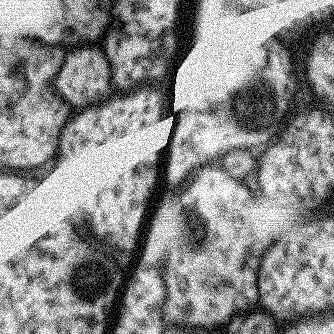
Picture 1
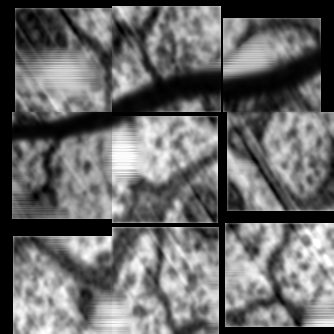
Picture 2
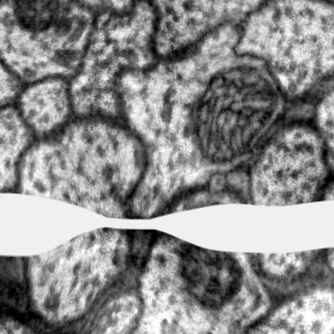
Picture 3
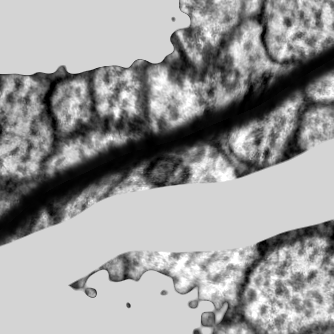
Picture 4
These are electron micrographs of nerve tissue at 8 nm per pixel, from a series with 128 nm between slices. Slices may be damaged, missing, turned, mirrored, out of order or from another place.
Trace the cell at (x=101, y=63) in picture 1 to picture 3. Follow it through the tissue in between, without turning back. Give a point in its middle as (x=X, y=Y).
(x=43, y=105)

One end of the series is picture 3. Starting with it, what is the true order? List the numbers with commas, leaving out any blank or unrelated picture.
3, 2, 4, 1

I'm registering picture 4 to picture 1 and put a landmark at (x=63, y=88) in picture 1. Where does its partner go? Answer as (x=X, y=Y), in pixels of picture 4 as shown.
(x=55, y=101)

